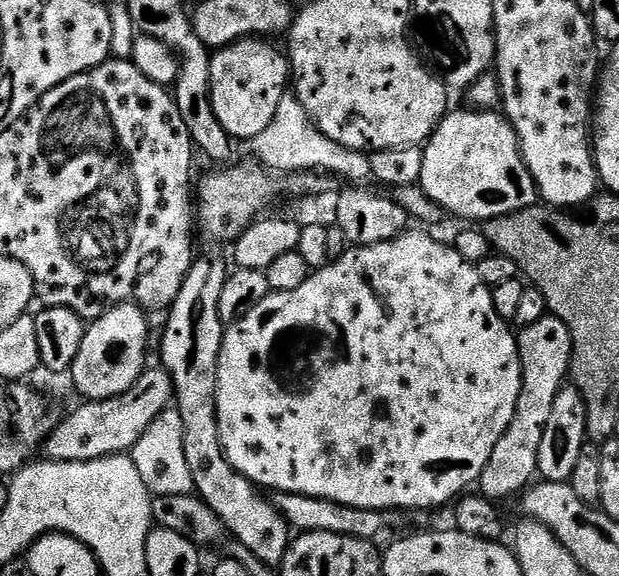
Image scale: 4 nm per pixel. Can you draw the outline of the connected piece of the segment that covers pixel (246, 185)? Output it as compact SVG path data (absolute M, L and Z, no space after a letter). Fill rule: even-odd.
M257 161L219 166L210 171L196 187L196 223L210 239L218 243L233 244L255 219L265 216L270 203L281 199L302 199L305 195L326 195L336 183L335 176L320 171L271 171Z

